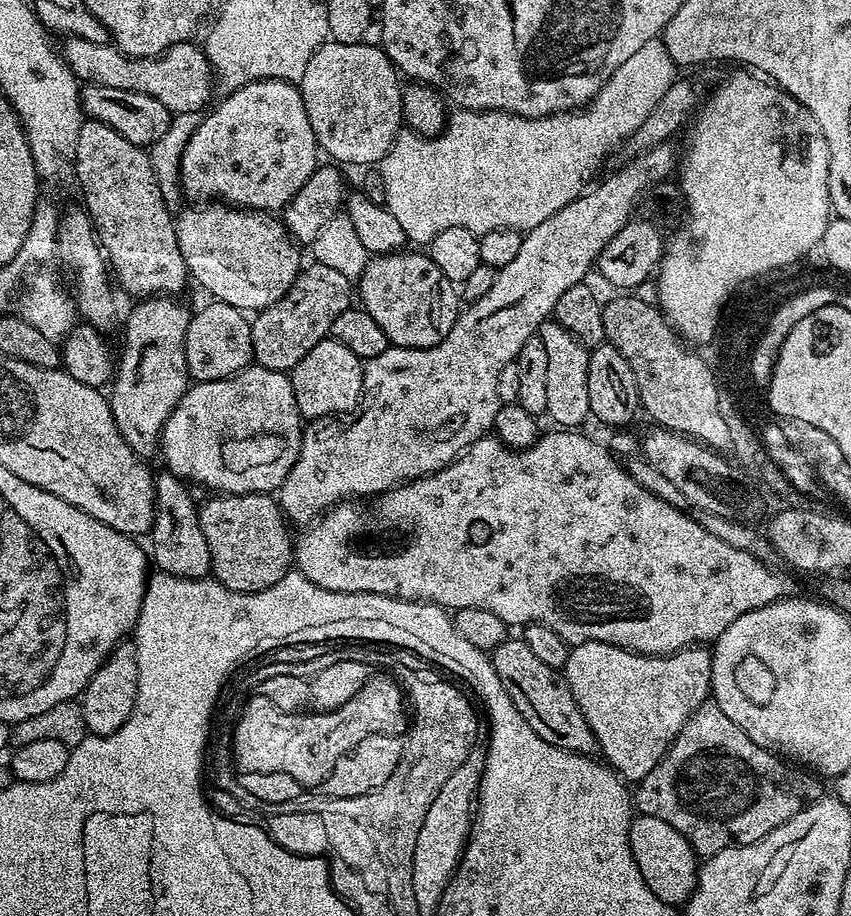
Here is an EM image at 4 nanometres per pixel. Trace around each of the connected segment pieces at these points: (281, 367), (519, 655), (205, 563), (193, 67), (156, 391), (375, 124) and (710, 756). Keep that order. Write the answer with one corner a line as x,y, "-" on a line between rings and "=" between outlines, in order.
317,262
310,264
309,268
307,265
296,277
288,293
277,304
272,304
268,308
261,308
251,317
252,355
255,363
261,368
269,368
285,374
291,373
292,368
298,366
298,362
302,362
302,358
306,358
306,354
310,354
310,350
314,350
314,346
318,346
318,342
329,339
334,326
334,318
338,318
338,314
342,314
347,308
353,307
353,281
348,280
345,274
340,274
328,266
=
523,638
503,640
490,655
498,678
502,678
502,686
506,686
506,694
510,694
514,706
518,706
522,718
526,718
538,738
580,756
592,756
597,751
594,730
582,718
582,710
578,710
578,702
574,702
574,694
570,694
563,675
541,662
=
167,470
161,471
155,477
156,482
156,513
152,519
152,552
150,548
150,560
159,571
177,576
183,580
202,580
211,573
212,559
210,558
210,546
206,546
206,534
202,534
200,525
200,510
197,501
192,501
192,496
188,493
189,485
180,477
=
73,35
65,40
68,41
62,47
62,55
81,82
114,86
114,90
134,90
138,94
150,94
150,98
158,98
158,102
162,102
162,106
166,106
173,114
196,112
199,108
209,107
214,73
203,47
196,45
195,48
195,43
176,44
173,48
166,49
163,56
134,58
124,55
111,43
95,44
=
154,296
137,303
126,322
122,354
110,384
114,422
126,446
141,458
157,455
160,433
190,387
185,338
192,312
175,300
172,296
=
325,41
310,58
303,77
298,82
306,106
307,118
314,129
317,147
324,151
335,163
345,166
352,164
357,168
377,165
384,159
390,146
396,141
403,127
403,85
399,69
383,50
383,47
369,42
338,43
=
705,702
684,723
658,766
654,766
654,770
650,770
650,774
635,785
634,804
643,815
670,822
678,834
690,841
697,857
707,858
735,844
758,842
766,838
770,830
794,818
794,814
798,814
813,799
811,778
807,771
755,744
741,728
730,722
730,718
726,718
726,714
722,714
715,702

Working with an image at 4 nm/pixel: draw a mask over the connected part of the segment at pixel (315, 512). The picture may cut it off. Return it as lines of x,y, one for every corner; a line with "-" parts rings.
665,142
655,144
652,148
643,149
639,153
640,157
637,160
632,160
625,166
624,172
610,177
609,180
602,181
593,192
591,190
585,191
577,200
570,202
562,210
558,210
558,214
554,214
550,218
546,218
546,222
528,229
522,242
522,250
518,250
518,255
515,256
514,262
510,262
510,266
497,271
494,278
494,286
490,286
490,290
486,290
486,294
482,298
471,301
461,311
460,316
456,319
454,326
450,330
450,334
446,334
446,338
442,342
438,342
438,346
433,348
397,348
390,346
385,352
378,354
378,358
367,360
364,365
364,395
362,397
362,407
359,409
359,412
361,411
360,417
357,420
348,421
348,418
341,419
340,416
329,416
322,420
311,421
304,428
304,437
300,440
298,458
294,462
290,474
286,474
284,484
278,490
280,511
284,513
285,517
293,525
311,525
313,521
323,516
327,509
333,508
335,504
339,504
349,498
371,498
381,492
387,492
395,488
398,484
407,484
410,480
417,480
419,476
429,476
432,472
442,470
447,464
452,463
465,448
469,448
475,440
485,435
493,427
495,416
501,408
501,402
498,398
498,374
502,374
502,369
507,364
515,361
518,350
522,350
522,345
531,336
537,335
541,324
545,323
555,313
558,306
558,298
562,298
562,294
566,294
566,290
570,290
570,286
585,283
587,276
584,275
591,268
593,271
594,265
599,261
602,250
608,245
610,238
614,238
614,234
618,234
618,230
622,230
622,226
626,226
628,221
633,219
635,212
632,211
635,210
636,203
643,198
644,191
651,184
656,184
655,186
663,185
666,181
664,179
672,171
672,175
677,171
678,148
676,152
674,145
675,143

